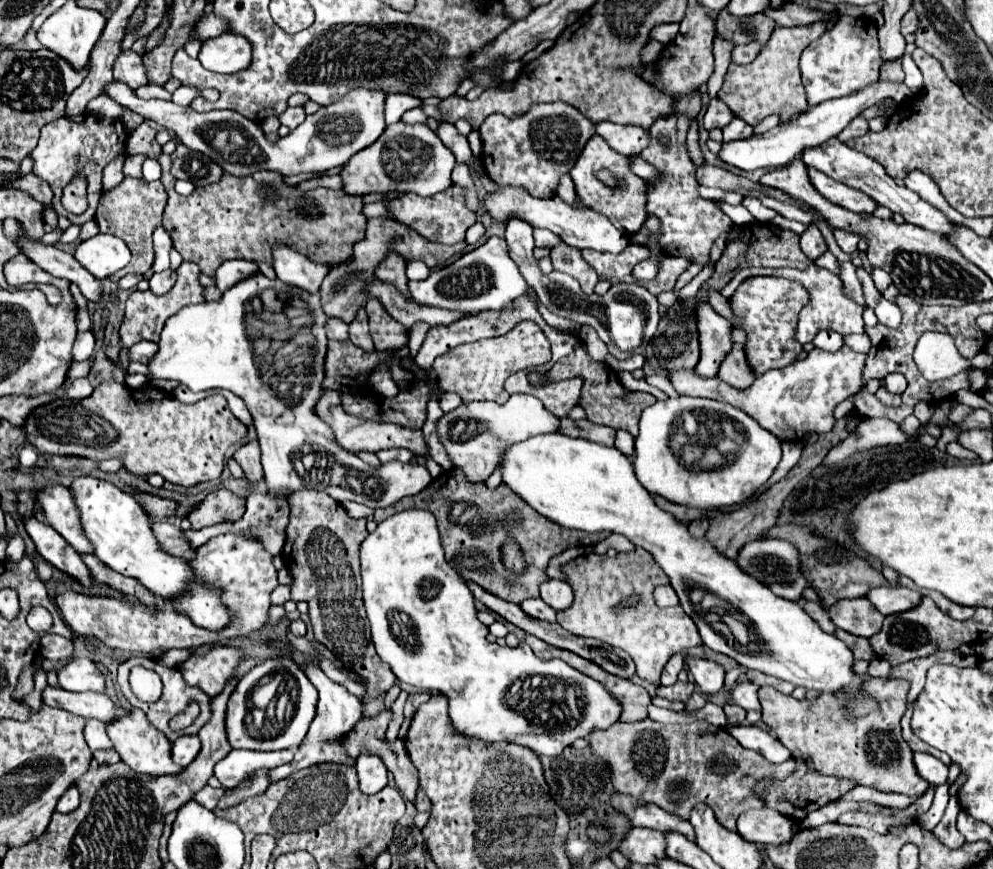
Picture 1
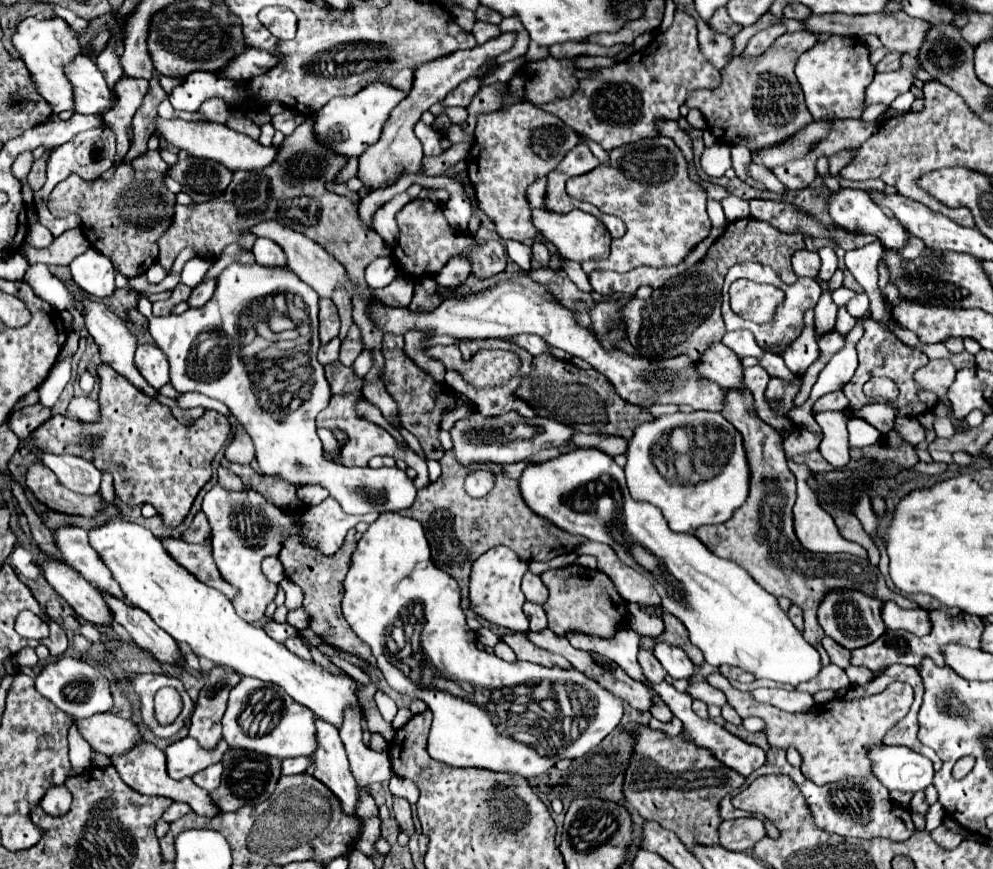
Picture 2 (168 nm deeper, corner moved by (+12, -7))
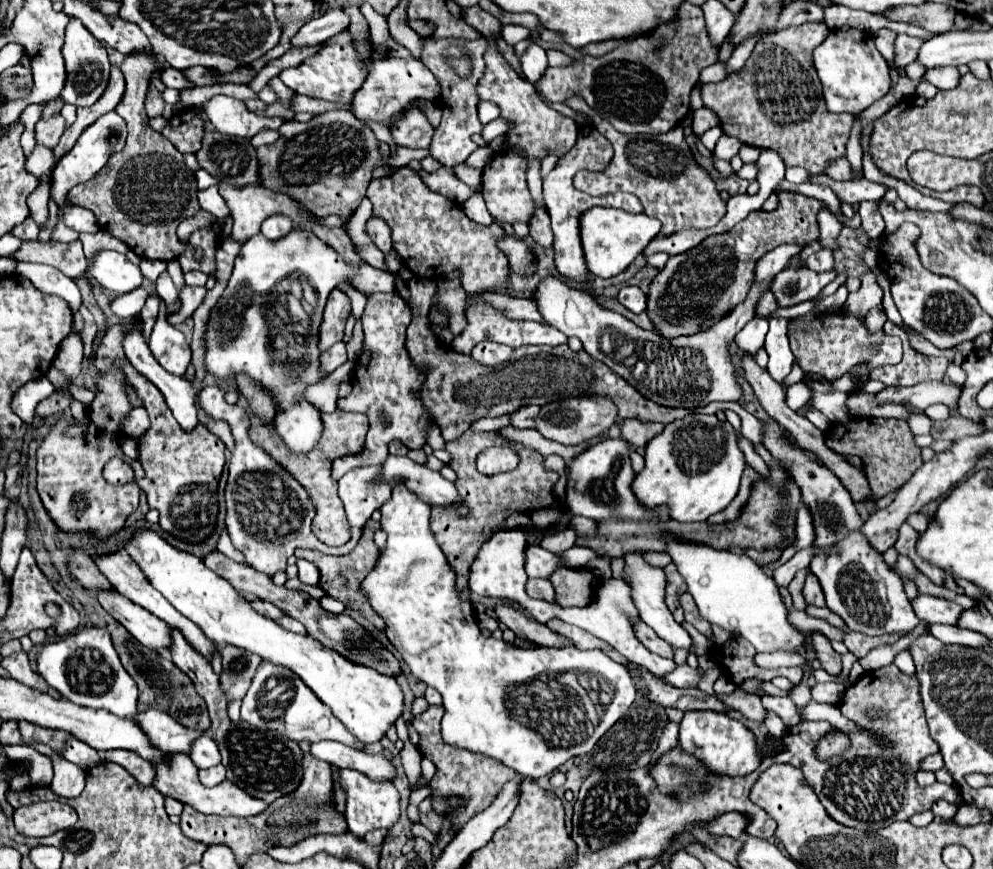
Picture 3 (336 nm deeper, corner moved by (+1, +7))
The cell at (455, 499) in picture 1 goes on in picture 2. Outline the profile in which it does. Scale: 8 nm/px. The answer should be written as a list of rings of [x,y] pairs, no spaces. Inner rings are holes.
[[[446,452],[440,460],[442,464],[442,476],[434,482],[428,484],[426,488],[418,490],[416,502],[404,510],[404,516],[416,518],[422,522],[426,538],[430,542],[432,550],[432,562],[448,572],[450,576],[456,578],[462,590],[462,608],[470,608],[470,596],[468,596],[468,580],[470,580],[470,570],[474,560],[490,550],[492,546],[504,544],[510,550],[518,554],[520,560],[532,562],[532,560],[552,560],[560,554],[572,552],[576,546],[584,544],[586,538],[574,536],[568,532],[562,532],[548,520],[536,516],[522,500],[518,482],[500,476],[502,466],[494,464],[494,476],[496,476],[496,486],[488,496],[484,498],[472,498],[464,490],[464,480],[466,480],[466,468],[460,466],[454,458],[452,452]]]

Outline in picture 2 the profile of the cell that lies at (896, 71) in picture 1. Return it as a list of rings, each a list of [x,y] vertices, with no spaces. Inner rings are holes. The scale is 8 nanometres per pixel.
[[[888,52],[876,66],[876,72],[892,72],[900,68],[900,52]]]

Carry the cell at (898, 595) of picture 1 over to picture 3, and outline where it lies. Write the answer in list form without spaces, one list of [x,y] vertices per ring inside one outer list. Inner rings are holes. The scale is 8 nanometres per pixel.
[[[917,596],[913,600],[913,610],[921,620],[941,624],[957,624],[957,618],[963,614],[963,608],[955,602],[935,596]]]

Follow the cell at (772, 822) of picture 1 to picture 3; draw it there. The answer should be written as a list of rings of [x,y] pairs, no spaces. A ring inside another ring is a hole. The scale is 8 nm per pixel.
[[[723,814],[715,820],[711,820],[707,824],[707,832],[713,836],[731,836],[731,838],[741,838],[743,830],[745,830],[747,818],[743,818],[743,814]]]

